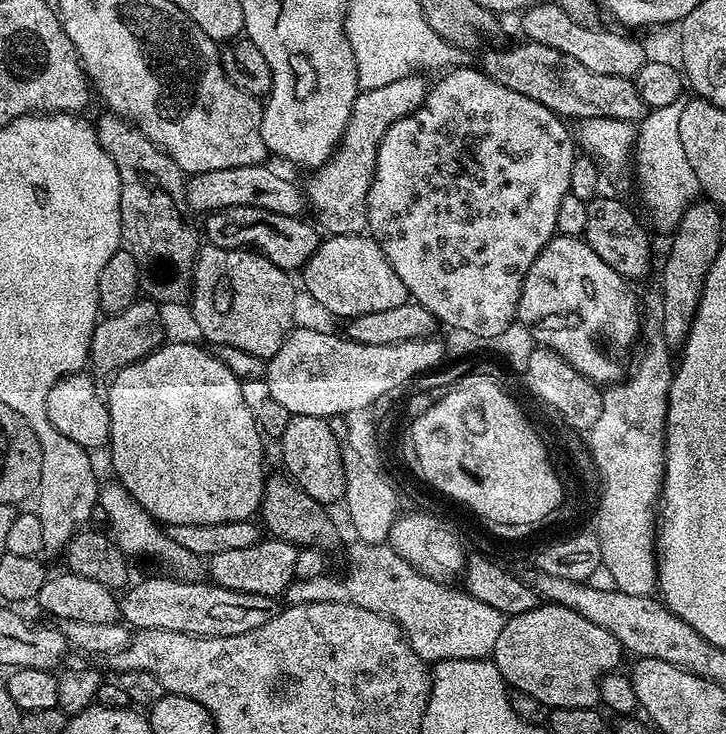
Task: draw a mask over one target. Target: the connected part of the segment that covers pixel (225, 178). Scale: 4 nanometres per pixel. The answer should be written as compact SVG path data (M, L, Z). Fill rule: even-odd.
M267 163L243 164L237 168L223 168L209 172L197 172L187 181L188 198L186 201L189 209L207 214L217 212L230 206L250 206L265 208L283 216L305 215L306 192L292 180L287 180L280 172L267 168Z

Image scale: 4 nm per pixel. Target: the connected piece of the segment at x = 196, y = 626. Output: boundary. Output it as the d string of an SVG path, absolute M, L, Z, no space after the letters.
M148 576L136 585L133 583L123 593L125 596L121 595L118 600L118 612L123 623L136 630L157 628L189 632L192 636L237 636L258 630L258 626L266 626L278 611L278 600L274 596L239 592L211 582L188 584L192 582L184 578L175 579Z

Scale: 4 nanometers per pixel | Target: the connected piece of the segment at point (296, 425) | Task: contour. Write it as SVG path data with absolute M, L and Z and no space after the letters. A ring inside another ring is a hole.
M293 416L286 426L286 434L278 441L280 452L284 455L287 473L300 488L310 494L310 498L325 506L339 505L344 499L346 490L346 474L342 462L342 440L331 428L329 421L323 416Z

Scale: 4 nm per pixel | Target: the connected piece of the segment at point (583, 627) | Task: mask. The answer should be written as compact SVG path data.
M537 603L534 610L526 610L517 616L507 617L502 632L498 636L491 659L495 661L506 684L517 693L538 698L538 702L553 708L596 708L601 703L600 682L608 673L615 673L621 666L620 639L598 622L592 622L583 614L562 604Z

